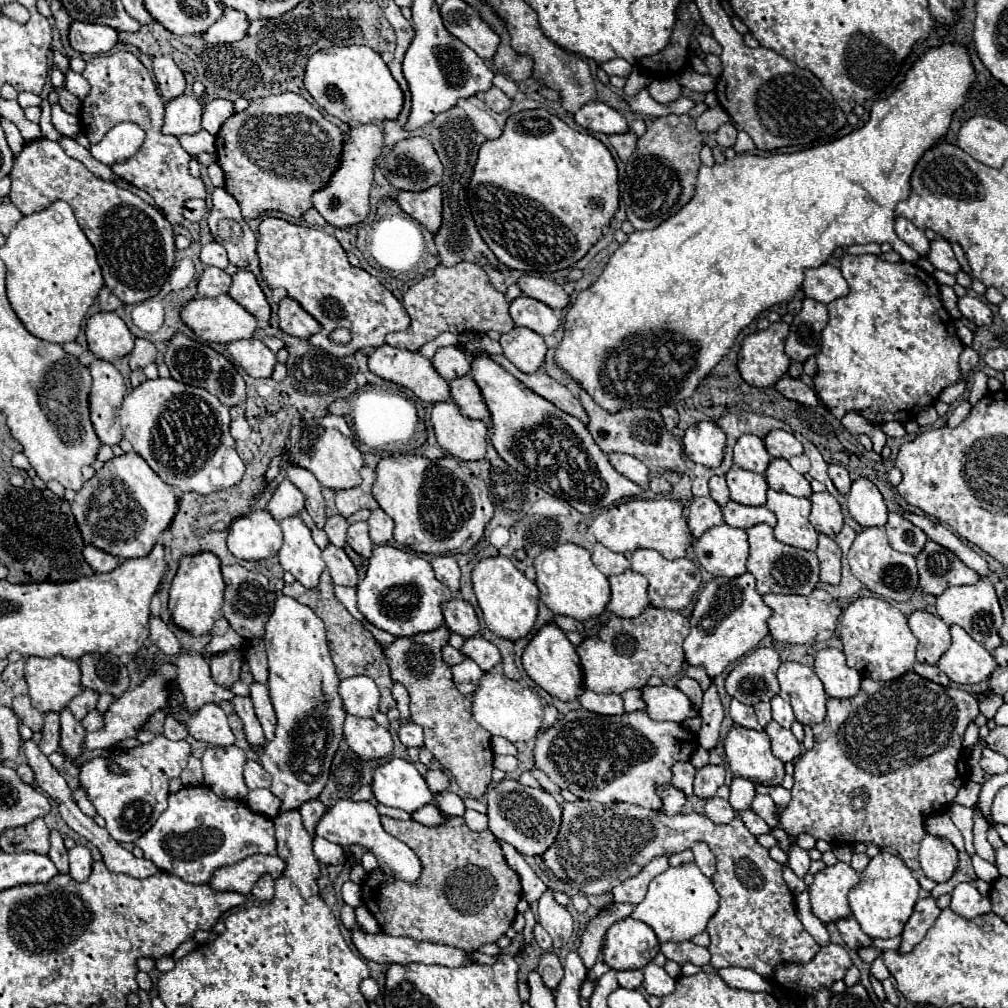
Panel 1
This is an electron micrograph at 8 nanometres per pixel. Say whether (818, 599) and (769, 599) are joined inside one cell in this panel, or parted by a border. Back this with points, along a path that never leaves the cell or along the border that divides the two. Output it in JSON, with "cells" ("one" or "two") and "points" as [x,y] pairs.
{"cells":"one","points":[[806,610]]}

